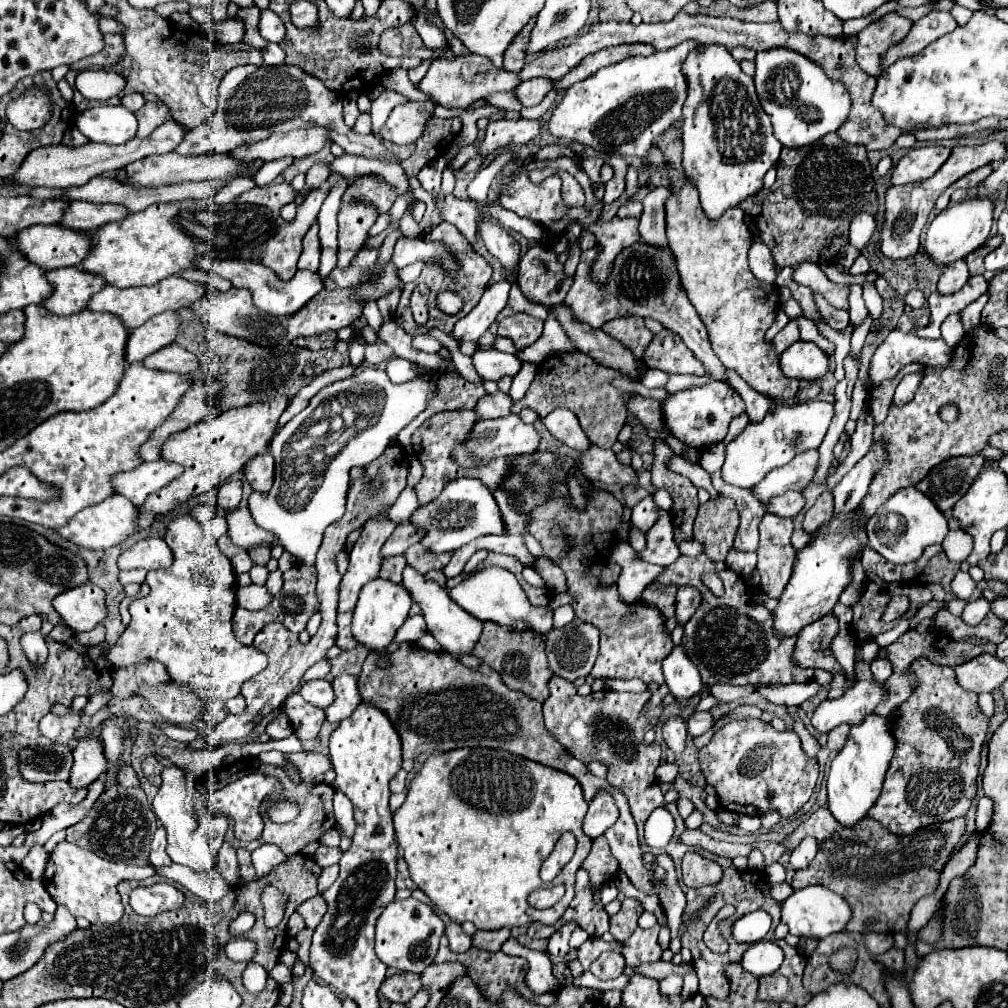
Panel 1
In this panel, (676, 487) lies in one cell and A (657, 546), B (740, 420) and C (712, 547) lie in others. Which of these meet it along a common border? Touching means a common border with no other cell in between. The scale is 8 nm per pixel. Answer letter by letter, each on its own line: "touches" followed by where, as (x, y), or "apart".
A: touches (672, 528)
B: apart
C: touches (694, 522)

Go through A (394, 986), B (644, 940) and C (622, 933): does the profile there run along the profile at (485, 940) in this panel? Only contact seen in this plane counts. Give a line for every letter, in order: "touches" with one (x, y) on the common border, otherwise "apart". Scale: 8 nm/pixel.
A: apart
B: apart
C: apart

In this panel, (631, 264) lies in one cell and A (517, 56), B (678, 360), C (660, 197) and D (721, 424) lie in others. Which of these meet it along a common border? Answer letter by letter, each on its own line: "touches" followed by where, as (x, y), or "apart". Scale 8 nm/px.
A: apart
B: touches (688, 348)
C: touches (653, 244)
D: touches (719, 380)

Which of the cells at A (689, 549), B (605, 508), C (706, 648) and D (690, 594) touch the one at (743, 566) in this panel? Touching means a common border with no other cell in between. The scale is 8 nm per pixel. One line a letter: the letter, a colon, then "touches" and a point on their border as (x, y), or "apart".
A: apart
B: apart
C: touches (735, 571)
D: apart

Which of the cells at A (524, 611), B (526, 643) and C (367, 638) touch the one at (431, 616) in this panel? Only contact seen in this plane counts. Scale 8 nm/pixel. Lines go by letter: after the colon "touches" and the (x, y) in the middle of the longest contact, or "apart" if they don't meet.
A: touches (461, 607)
B: touches (479, 638)
C: touches (408, 591)

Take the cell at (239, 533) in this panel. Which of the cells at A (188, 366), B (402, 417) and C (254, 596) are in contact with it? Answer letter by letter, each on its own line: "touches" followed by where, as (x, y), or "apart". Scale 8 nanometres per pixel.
A: apart
B: touches (261, 527)
C: apart

